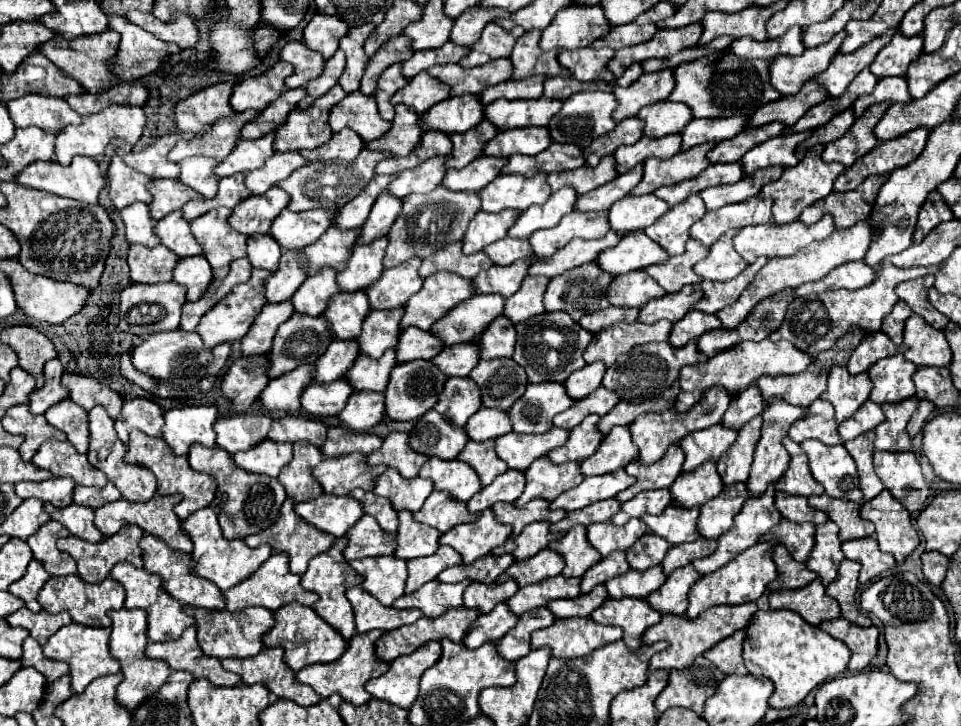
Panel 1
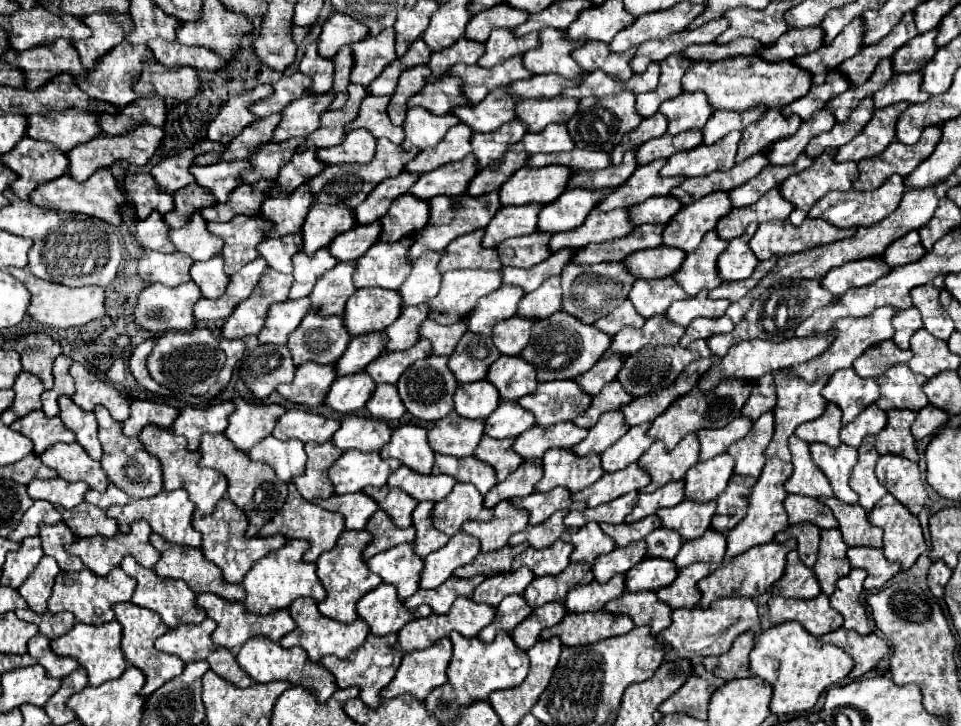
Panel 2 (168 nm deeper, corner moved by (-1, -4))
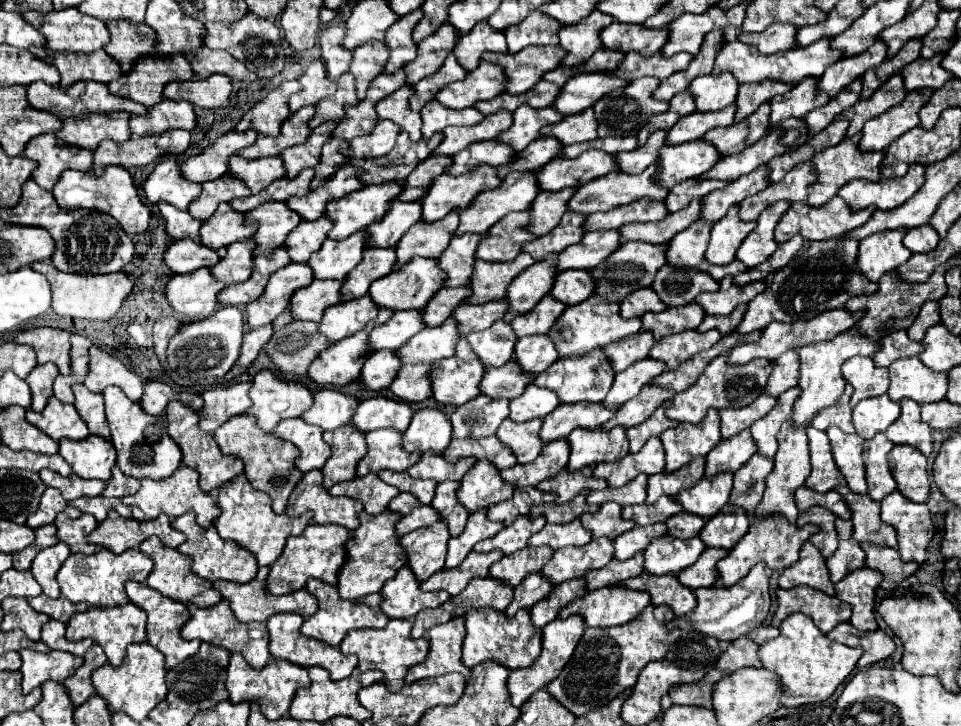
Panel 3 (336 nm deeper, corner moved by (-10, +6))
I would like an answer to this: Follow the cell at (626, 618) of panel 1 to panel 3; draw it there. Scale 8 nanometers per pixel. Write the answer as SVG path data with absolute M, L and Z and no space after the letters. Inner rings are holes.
M642 572L640 576L626 580L626 588L630 590L644 590L652 598L652 606L670 606L674 616L684 616L696 606L696 596L690 588L682 586L674 574L652 576Z

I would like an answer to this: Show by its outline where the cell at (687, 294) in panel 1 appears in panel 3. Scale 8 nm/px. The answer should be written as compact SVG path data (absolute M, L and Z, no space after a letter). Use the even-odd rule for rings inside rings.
M732 276L720 280L720 288L716 292L696 296L696 304L704 308L706 314L730 314L740 302L748 304L756 294L764 290L764 282L754 282L748 286L734 286Z

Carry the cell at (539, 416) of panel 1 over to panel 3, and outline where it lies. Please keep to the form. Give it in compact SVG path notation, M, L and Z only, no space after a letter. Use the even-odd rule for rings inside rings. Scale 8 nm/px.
M592 350L586 356L568 356L568 358L558 358L548 370L544 370L534 384L540 388L548 388L556 392L560 404L574 404L574 402L600 402L608 394L610 386L614 380L614 372L604 362L604 352L602 350Z

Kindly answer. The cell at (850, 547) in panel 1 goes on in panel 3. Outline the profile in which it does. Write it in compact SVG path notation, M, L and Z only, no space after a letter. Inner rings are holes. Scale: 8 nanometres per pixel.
M862 542L860 546L866 552L866 566L882 572L882 576L884 576L882 586L884 588L890 588L890 586L902 582L904 578L914 574L920 566L916 562L904 562L896 548L876 546L876 544L868 544L868 542Z

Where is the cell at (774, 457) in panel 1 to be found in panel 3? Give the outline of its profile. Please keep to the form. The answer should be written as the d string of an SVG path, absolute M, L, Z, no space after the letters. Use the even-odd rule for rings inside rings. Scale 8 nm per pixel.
M852 328L840 336L836 336L830 342L820 342L820 344L810 344L810 346L802 346L798 348L798 356L800 356L800 378L798 378L798 386L802 390L802 394L798 396L796 404L794 404L794 414L792 414L792 422L796 426L806 426L816 412L820 412L822 408L828 408L832 404L836 404L836 400L844 394L844 386L846 382L842 380L841 366L844 360L860 354L860 356L872 356L878 350L880 342L870 340L866 336L858 336L858 332Z

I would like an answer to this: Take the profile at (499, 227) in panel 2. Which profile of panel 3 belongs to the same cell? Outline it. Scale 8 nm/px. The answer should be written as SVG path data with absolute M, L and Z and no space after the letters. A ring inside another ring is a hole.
M564 188L560 192L540 192L534 204L528 208L530 222L526 228L536 236L548 234L552 228L558 226L572 194L574 194L574 188Z

